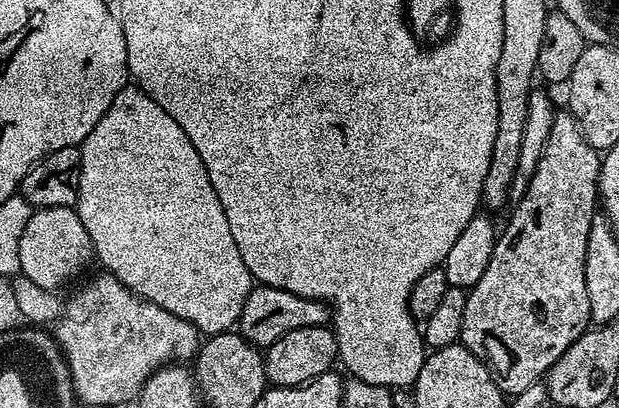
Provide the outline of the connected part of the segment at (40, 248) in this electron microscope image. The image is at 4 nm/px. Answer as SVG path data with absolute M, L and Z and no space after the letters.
M75 207L35 209L18 247L22 276L53 293L63 284L70 283L93 256L92 239L86 234L86 226L82 226L82 218L78 218Z

